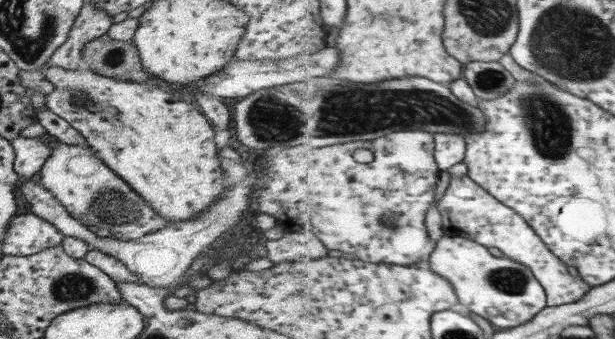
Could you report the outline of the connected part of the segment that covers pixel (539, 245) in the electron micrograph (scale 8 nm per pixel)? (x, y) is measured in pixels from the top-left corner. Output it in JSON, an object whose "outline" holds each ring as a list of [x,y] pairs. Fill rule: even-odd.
{"outline":[[[468,174],[451,177],[445,193],[437,201],[437,208],[443,221],[450,227],[457,227],[463,233],[469,233],[472,240],[487,247],[496,247],[504,256],[529,267],[535,278],[546,289],[549,306],[577,303],[585,300],[587,293],[591,291],[592,287],[581,277],[573,278],[566,262],[550,250],[530,222],[514,209],[499,201],[494,195],[491,195]]]}

